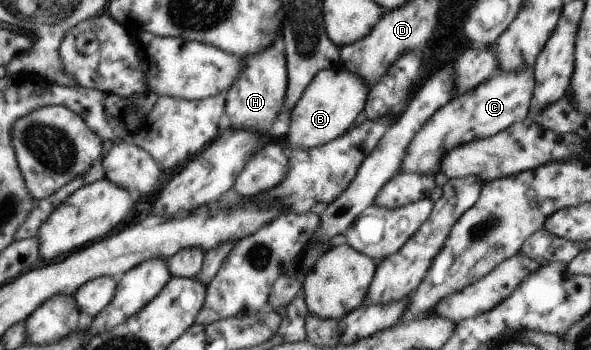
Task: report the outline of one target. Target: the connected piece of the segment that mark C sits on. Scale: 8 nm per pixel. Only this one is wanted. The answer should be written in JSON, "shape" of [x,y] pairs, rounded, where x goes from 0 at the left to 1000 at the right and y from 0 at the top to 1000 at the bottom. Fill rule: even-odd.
{"shape":[[[902,194],[873,209],[843,206],[812,234],[802,254],[743,306],[692,403],[675,491],[734,506],[745,491],[748,451],[765,423],[819,397],[854,371],[863,354],[885,343],[897,320],[897,286],[905,251]]]}

